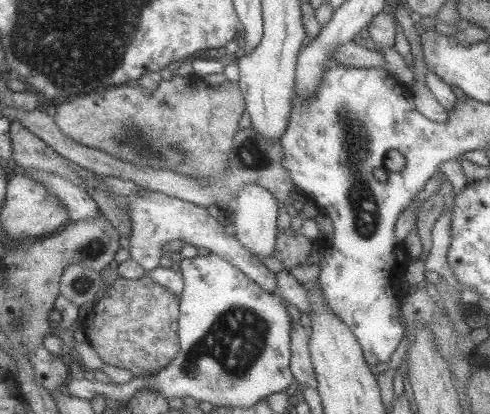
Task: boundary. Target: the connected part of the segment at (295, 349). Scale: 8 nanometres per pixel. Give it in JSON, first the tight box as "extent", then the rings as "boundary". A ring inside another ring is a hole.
{"extent":[290,321,317,391],"boundary":[[[290,321],[290,359],[296,388],[311,388],[317,391],[317,381],[308,353],[308,333],[298,321]]]}

